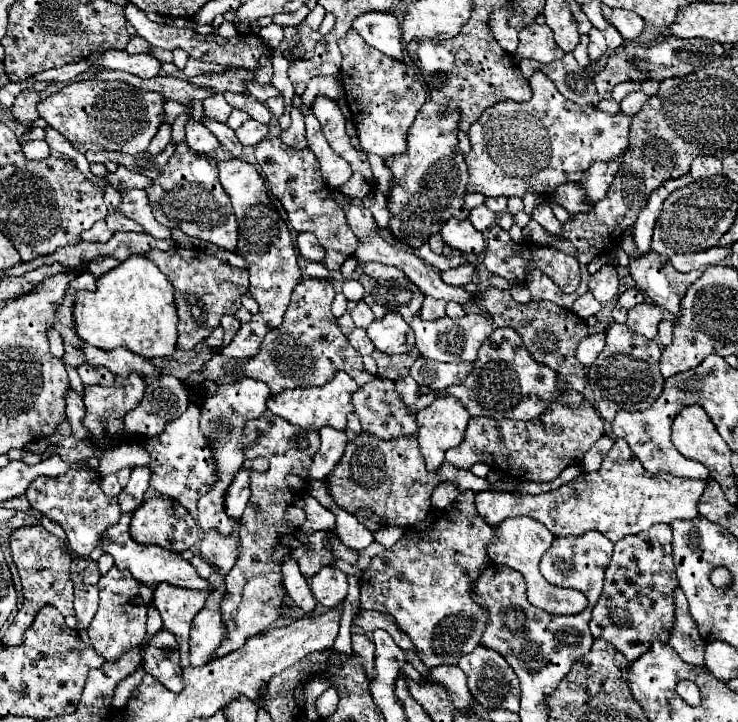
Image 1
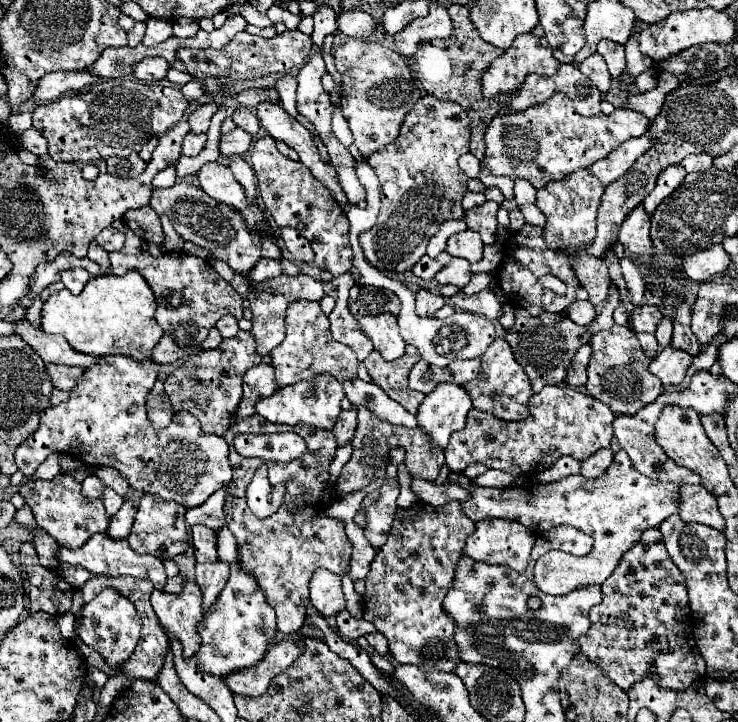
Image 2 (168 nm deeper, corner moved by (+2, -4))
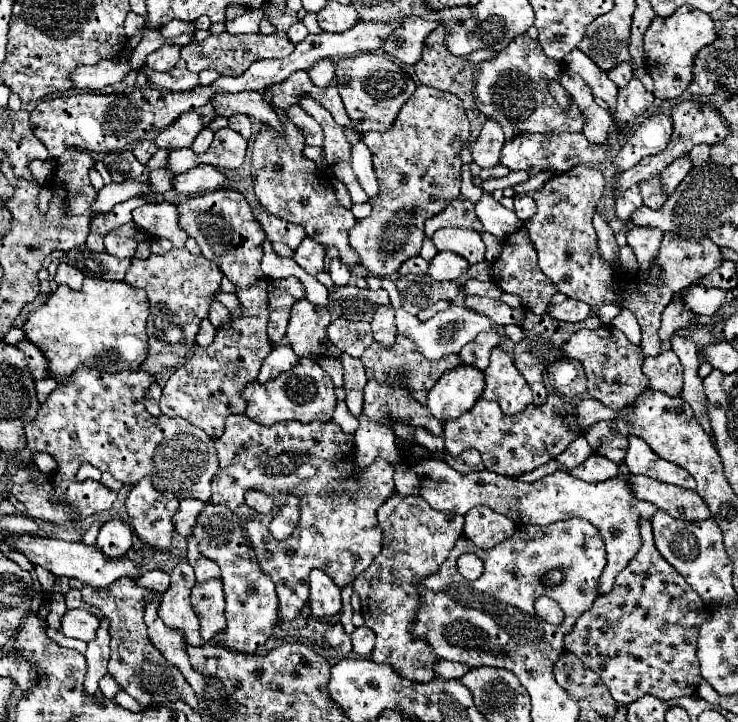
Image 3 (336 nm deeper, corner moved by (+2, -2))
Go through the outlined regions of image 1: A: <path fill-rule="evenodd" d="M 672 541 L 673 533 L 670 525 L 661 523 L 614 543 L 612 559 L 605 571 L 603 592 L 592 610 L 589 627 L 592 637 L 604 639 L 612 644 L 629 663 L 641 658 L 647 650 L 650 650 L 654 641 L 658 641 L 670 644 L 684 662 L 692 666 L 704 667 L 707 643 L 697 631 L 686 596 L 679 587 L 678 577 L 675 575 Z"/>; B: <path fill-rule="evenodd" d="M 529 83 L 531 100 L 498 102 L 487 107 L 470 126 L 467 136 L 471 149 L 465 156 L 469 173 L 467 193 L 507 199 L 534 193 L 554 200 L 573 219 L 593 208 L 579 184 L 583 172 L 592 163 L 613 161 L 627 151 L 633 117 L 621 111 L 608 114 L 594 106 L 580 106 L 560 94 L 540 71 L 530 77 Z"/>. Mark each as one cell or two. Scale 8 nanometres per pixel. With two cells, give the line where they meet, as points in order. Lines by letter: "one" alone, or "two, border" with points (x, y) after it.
A: two, border (679, 587), (673, 593), (674, 622), (668, 636), (668, 642)
B: two, border (578, 183), (562, 183), (548, 196)

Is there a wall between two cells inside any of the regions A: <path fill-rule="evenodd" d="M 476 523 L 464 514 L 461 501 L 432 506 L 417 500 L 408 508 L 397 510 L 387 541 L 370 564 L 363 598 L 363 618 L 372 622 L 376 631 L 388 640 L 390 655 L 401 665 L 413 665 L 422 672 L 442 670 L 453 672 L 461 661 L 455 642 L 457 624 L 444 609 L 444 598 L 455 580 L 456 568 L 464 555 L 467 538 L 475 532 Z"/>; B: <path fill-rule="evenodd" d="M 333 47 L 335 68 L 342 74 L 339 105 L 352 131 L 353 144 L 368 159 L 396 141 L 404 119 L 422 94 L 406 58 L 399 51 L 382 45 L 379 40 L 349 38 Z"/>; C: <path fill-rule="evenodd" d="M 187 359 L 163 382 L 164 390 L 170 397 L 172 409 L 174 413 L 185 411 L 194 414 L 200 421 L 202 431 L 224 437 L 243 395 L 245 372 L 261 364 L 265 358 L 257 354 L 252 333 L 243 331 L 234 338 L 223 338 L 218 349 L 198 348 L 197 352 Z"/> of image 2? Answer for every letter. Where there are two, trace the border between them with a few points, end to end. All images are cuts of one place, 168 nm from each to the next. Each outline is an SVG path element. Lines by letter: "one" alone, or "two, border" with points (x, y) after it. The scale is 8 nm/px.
A: one
B: one
C: one

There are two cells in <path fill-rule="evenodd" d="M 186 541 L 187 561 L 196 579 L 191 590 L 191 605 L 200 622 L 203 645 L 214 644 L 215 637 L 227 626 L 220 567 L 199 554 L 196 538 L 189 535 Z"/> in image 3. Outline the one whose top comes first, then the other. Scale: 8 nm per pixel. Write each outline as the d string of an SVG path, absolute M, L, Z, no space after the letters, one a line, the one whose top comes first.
M189 535L186 541L187 561L195 573L196 585L203 585L203 582L213 581L213 579L221 579L220 567L216 565L216 562L199 554L196 538Z
M221 579L194 585L191 590L191 605L200 622L203 645L214 644L215 637L223 633L227 626Z

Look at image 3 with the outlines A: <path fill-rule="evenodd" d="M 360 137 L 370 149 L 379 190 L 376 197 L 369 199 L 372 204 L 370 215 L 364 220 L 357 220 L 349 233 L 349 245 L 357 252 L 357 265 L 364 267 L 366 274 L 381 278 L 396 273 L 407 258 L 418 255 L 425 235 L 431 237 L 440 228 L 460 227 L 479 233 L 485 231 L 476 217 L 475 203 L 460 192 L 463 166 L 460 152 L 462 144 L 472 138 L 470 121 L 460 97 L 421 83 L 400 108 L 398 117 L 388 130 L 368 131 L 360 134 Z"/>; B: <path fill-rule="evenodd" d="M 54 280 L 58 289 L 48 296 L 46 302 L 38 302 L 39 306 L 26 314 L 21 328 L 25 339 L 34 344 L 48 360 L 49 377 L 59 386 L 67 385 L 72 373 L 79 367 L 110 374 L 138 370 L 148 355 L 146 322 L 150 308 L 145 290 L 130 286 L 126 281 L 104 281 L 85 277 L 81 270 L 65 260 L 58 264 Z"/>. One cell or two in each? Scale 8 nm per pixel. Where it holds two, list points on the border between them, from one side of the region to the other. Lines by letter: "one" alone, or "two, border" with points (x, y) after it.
A: two, border (461, 193), (454, 197), (438, 213), (432, 215), (424, 222), (425, 234)
B: two, border (85, 277), (79, 289), (74, 289), (64, 283), (58, 285)

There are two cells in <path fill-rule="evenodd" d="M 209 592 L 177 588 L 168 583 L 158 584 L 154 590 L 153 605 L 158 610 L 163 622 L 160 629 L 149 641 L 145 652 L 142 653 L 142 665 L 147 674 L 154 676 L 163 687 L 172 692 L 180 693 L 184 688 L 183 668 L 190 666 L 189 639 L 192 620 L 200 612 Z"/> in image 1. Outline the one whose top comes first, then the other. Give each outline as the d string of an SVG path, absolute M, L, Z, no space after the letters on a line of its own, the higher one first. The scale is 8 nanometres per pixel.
M168 583L158 584L154 590L153 605L163 622L163 629L176 637L180 651L182 669L190 666L189 639L192 620L200 612L209 592L177 588Z
M160 629L151 637L142 653L142 665L147 674L154 676L168 690L180 693L184 688L178 642L170 631Z

